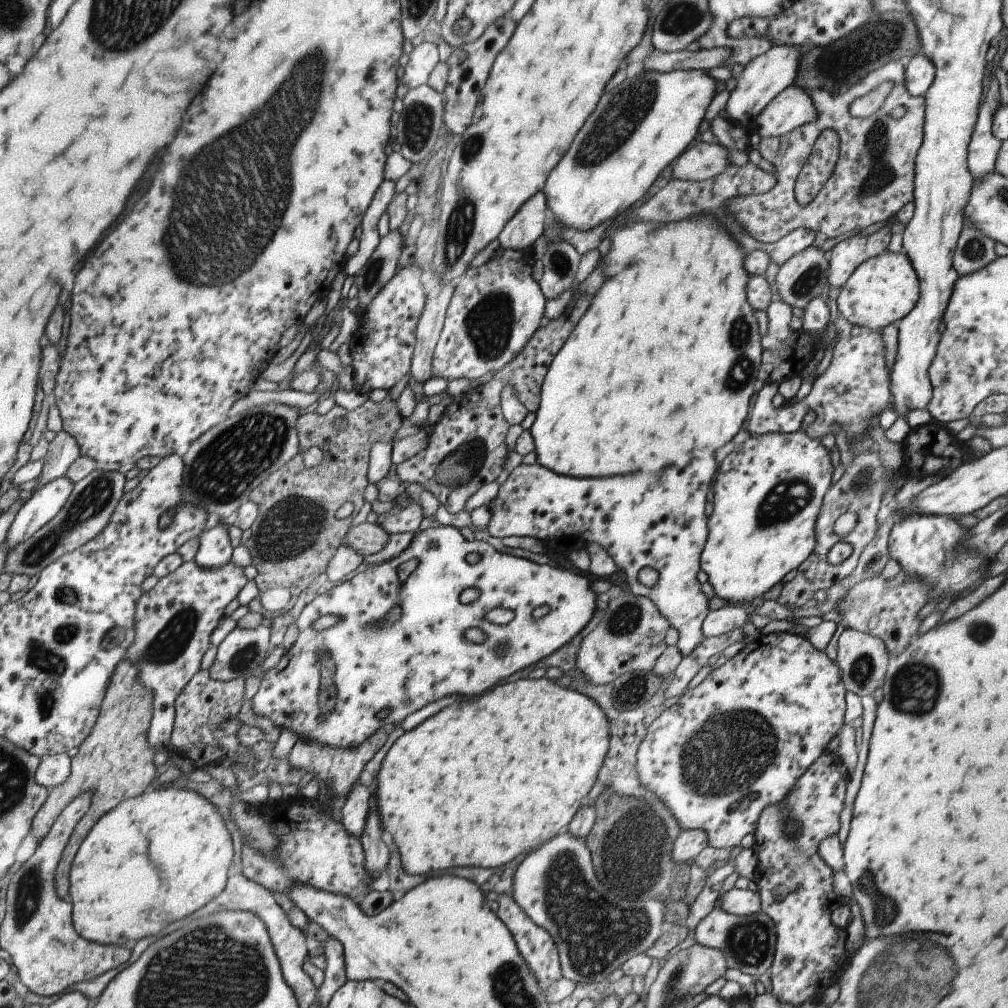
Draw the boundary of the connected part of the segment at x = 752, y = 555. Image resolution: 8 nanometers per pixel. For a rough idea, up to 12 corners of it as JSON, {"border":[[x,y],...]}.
{"border":[[804,430],[719,463],[700,557],[759,602],[816,548],[834,466]]}

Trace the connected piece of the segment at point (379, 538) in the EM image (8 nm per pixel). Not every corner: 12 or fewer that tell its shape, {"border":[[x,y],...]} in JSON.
{"border":[[366,521],[351,526],[343,542],[368,557],[384,549],[390,537]]}

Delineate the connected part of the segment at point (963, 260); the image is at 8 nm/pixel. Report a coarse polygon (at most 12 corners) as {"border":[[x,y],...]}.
{"border":[[968,218],[953,256],[959,276],[996,260],[995,242]]}

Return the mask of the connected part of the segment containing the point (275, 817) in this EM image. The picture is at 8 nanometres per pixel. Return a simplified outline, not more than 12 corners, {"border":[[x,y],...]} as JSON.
{"border":[[330,797],[255,806],[278,838],[242,844],[242,874],[359,904],[376,885]]}

